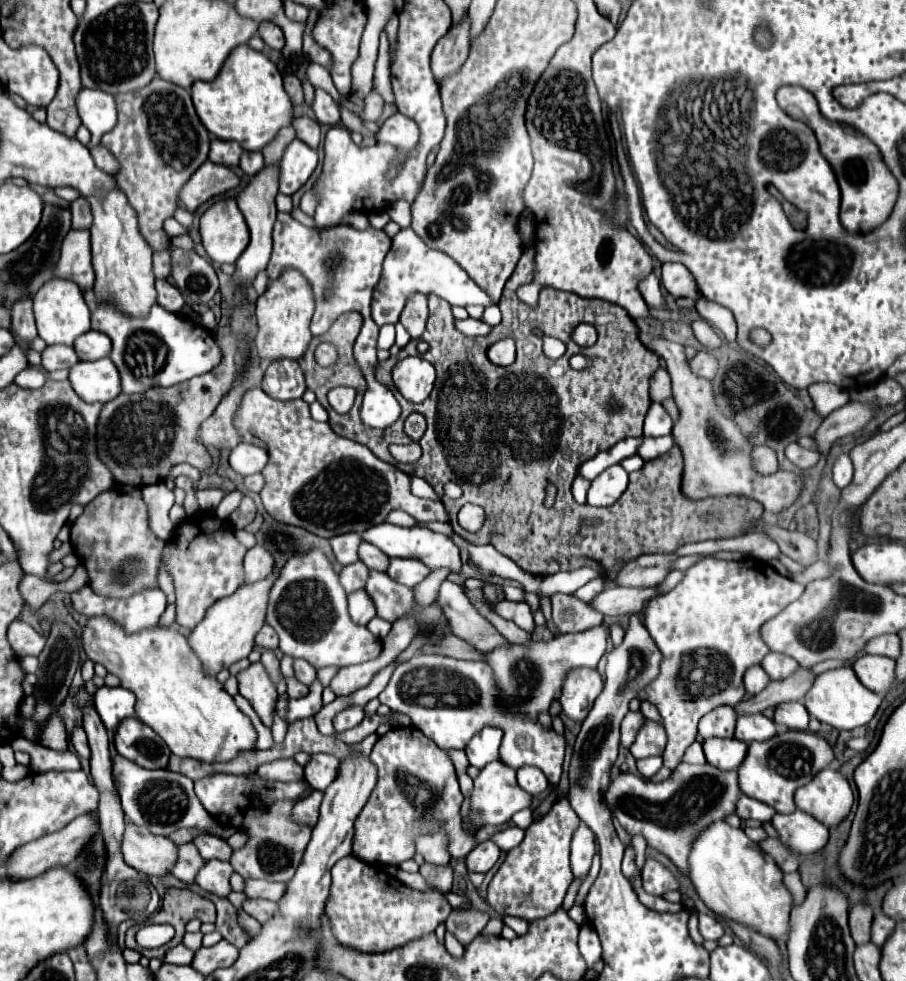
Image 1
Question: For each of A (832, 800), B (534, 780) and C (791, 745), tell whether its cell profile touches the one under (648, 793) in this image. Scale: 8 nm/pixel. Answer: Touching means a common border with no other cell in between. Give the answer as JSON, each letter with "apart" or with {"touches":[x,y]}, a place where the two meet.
{"A":"apart","B":"apart","C":{"touches":[737,781]}}

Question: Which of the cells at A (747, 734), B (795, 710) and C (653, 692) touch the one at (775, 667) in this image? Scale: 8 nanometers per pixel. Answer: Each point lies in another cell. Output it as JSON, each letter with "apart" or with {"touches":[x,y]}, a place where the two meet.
{"A":"apart","B":"apart","C":{"touches":[764,656]}}

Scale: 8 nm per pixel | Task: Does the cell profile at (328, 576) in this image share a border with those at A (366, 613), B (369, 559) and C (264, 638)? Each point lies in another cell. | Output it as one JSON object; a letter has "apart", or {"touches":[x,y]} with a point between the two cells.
{"A":{"touches":[350,615]},"B":"apart","C":{"touches":[275,631]}}

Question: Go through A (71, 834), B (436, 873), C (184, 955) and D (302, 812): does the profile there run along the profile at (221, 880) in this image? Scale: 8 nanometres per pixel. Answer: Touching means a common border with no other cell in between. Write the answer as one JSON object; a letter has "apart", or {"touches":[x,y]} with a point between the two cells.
{"A":"apart","B":"apart","C":"apart","D":"apart"}

